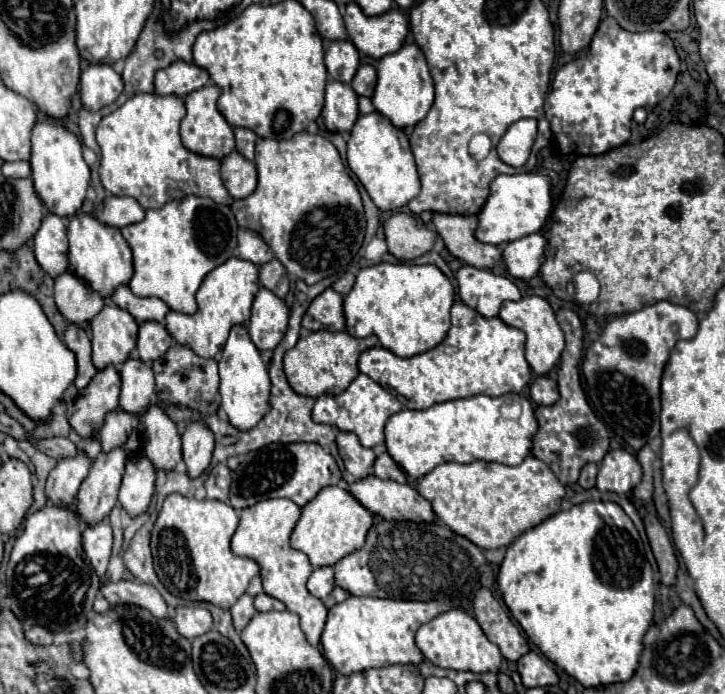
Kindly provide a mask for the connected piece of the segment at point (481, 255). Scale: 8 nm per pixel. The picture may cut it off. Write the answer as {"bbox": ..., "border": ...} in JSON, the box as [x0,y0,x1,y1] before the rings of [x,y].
{"bbox":[432,212,502,268],"border":[[[434,212],[432,222],[454,258],[460,258],[462,262],[476,268],[492,268],[498,260],[502,260],[502,252],[498,246],[484,244],[474,238],[476,216]]]}

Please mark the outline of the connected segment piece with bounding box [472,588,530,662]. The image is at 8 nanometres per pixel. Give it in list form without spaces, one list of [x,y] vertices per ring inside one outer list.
[[[480,588],[474,594],[472,608],[486,638],[500,648],[504,658],[516,662],[530,650],[520,628],[510,620],[508,612],[500,606],[488,588]]]

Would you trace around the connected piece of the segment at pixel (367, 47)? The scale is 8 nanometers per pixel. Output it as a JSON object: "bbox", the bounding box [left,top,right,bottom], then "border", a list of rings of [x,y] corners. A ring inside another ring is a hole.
{"bbox":[344,2,408,60],"border":[[[354,2],[346,6],[344,24],[354,46],[374,60],[398,50],[400,42],[404,42],[408,34],[408,20],[400,10],[388,10],[380,16],[366,16]]]}

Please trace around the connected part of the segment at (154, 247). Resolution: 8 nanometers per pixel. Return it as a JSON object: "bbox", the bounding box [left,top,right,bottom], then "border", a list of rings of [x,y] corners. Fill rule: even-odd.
{"bbox":[122,196,236,314],"border":[[[188,196],[170,200],[162,208],[146,210],[146,218],[122,228],[134,254],[134,274],[128,282],[136,296],[156,296],[172,310],[194,314],[196,290],[204,276],[228,258],[236,256],[236,222],[210,198]]]}

